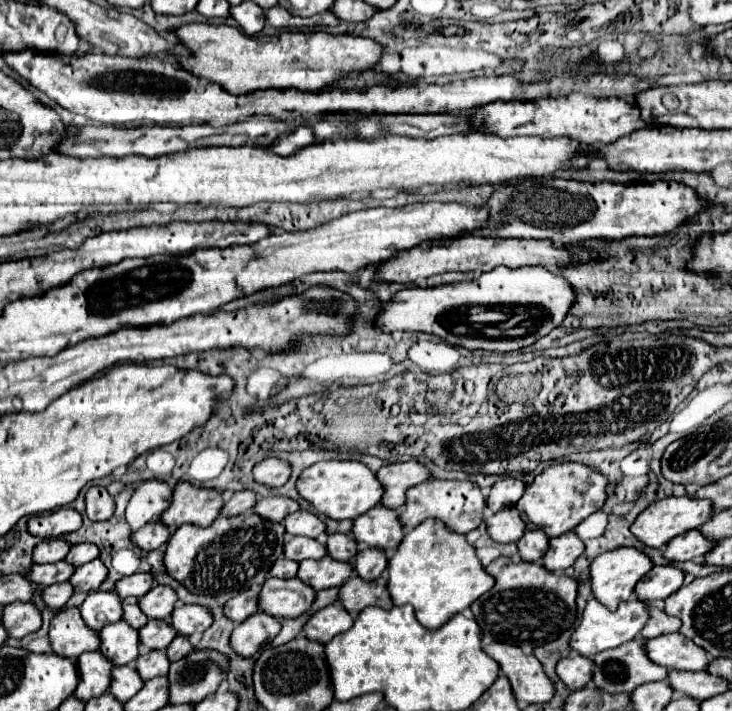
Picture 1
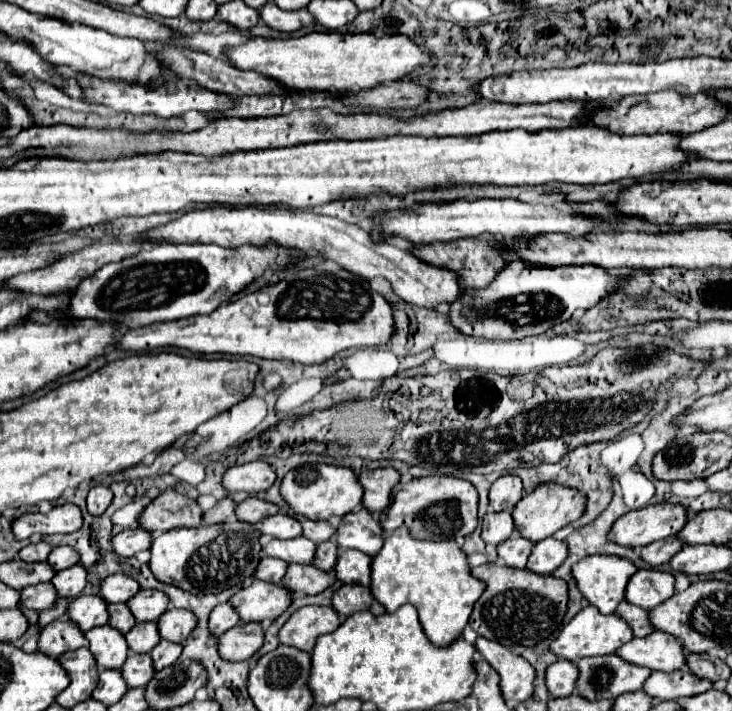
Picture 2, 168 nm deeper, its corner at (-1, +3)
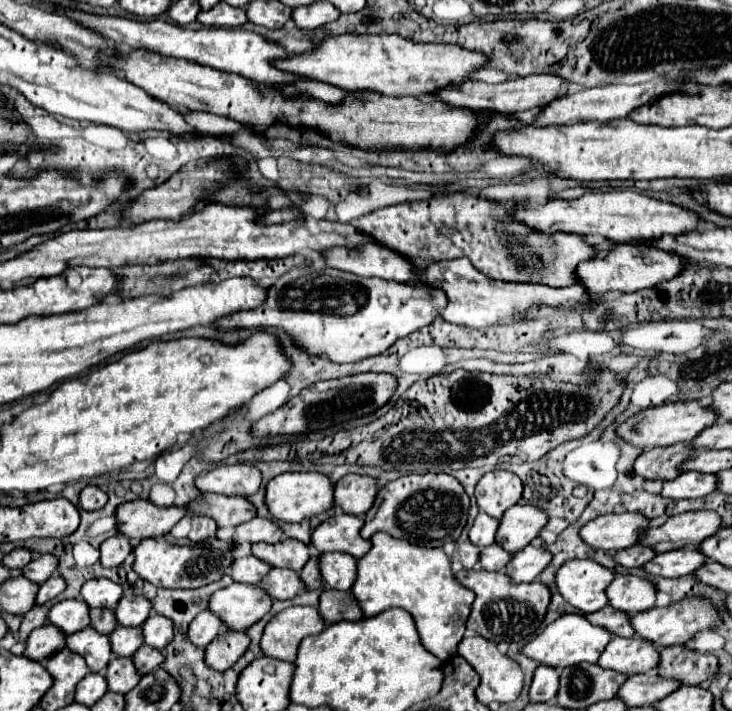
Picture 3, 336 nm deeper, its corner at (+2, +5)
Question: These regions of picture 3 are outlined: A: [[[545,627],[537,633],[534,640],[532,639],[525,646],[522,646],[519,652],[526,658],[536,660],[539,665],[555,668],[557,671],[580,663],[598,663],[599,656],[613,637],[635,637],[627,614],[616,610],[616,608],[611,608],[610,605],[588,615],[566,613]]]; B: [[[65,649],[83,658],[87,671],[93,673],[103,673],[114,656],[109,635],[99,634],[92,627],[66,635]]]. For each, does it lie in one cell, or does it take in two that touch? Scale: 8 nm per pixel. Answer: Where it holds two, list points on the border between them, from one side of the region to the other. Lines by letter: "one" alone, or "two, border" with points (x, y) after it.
A: two, border (586, 615), (585, 617), (591, 623), (605, 628), (613, 636)
B: one

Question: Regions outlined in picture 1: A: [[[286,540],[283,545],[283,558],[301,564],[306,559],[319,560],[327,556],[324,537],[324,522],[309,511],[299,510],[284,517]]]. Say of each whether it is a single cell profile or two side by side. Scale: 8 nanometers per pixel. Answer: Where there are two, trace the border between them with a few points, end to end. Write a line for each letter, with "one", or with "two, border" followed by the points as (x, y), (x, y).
A: two, border (286, 537), (302, 535), (321, 539)

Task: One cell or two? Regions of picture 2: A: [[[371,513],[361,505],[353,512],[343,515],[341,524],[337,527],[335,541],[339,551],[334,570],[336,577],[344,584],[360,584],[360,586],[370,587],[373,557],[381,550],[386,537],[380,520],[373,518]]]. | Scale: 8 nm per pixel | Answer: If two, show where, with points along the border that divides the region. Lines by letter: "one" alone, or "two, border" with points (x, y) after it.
A: two, border (339, 550), (341, 548), (353, 548), (372, 557)

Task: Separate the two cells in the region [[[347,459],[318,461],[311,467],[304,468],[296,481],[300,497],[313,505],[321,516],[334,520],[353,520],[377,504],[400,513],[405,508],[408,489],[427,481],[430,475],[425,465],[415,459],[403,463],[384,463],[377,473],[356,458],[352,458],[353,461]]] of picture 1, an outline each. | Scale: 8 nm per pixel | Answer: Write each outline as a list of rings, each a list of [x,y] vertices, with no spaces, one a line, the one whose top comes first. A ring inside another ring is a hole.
[[[352,458],[353,461],[347,459],[318,461],[304,468],[296,481],[300,497],[313,505],[321,516],[334,520],[353,520],[379,504],[384,495],[384,486],[373,471],[356,458]]]
[[[411,459],[403,463],[384,463],[375,475],[384,486],[384,495],[379,505],[400,513],[405,508],[408,489],[427,481],[430,474],[425,465]]]

